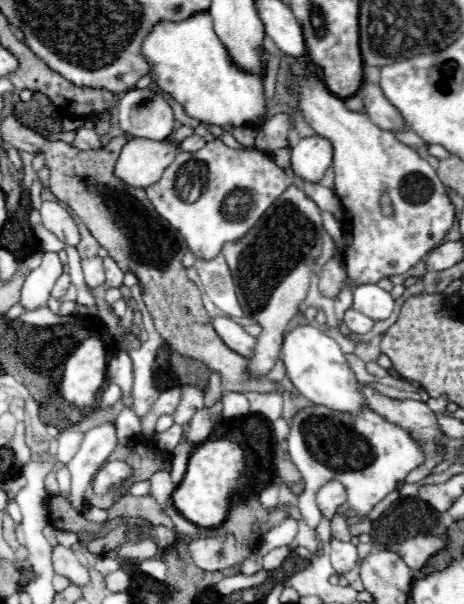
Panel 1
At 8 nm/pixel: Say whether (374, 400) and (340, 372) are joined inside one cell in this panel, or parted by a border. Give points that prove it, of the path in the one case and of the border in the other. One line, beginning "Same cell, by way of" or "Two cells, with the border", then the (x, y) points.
Two cells, with the border (361, 385), (360, 390), (362, 391), (362, 394), (364, 394), (367, 407)

